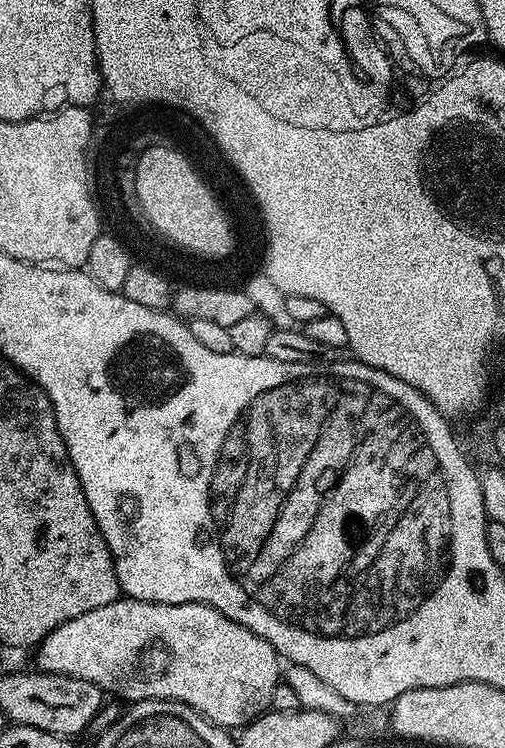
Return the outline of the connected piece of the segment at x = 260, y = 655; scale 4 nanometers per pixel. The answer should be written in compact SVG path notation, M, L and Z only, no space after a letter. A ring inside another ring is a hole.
M121 598L110 602L106 606L98 606L86 614L78 614L78 618L68 620L65 624L60 624L55 630L48 633L45 640L40 641L35 652L35 667L39 671L82 678L86 682L97 684L105 693L111 694L113 692L114 695L121 696L124 702L135 702L138 700L177 700L183 704L189 704L194 711L201 712L210 723L216 724L225 730L233 730L232 728L236 728L235 730L243 729L245 726L251 724L256 717L262 716L265 712L269 711L274 690L282 680L282 666L280 668L282 660L278 653L270 646L270 642L266 642L258 634L246 630L238 622L226 618L221 612L211 608L209 604L155 604L154 602L146 602L145 600Z

